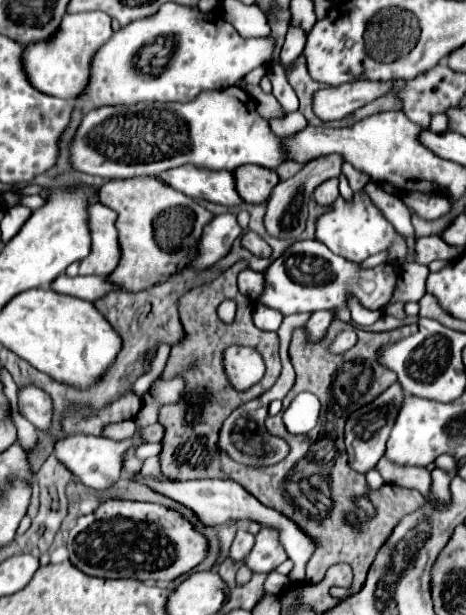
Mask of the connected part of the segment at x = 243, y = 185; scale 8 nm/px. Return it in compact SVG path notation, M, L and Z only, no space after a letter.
M242 165L234 169L236 191L246 203L262 203L270 197L272 189L280 181L276 171L260 167L260 165Z

